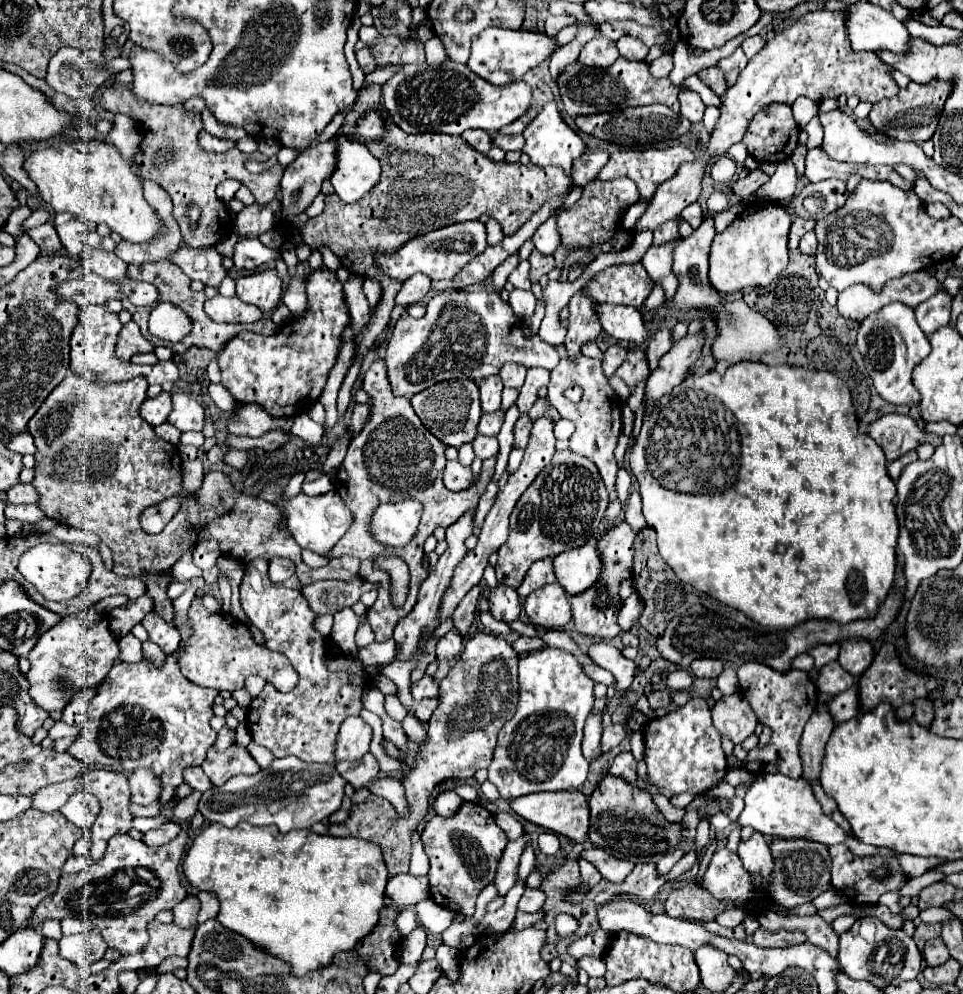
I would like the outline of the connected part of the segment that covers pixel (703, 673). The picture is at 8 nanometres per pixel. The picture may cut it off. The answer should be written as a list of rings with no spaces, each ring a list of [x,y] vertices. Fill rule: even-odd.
[[[697,659],[689,667],[691,675],[695,677],[705,677],[705,679],[715,679],[723,671],[721,659]]]

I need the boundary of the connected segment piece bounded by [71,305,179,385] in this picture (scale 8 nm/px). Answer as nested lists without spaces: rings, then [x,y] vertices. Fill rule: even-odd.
[[[89,305],[85,309],[79,309],[79,323],[73,329],[71,335],[71,369],[75,373],[95,373],[101,381],[127,381],[133,377],[145,377],[149,385],[163,385],[165,381],[175,381],[179,377],[179,369],[175,361],[157,363],[157,365],[133,365],[133,363],[121,363],[115,357],[115,341],[119,335],[119,329],[123,327],[119,317],[111,313],[105,305]]]

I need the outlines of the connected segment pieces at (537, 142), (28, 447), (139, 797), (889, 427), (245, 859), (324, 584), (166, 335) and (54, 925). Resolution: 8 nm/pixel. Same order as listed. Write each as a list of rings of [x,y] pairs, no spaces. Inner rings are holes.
[[[551,101],[547,105],[543,105],[543,109],[537,113],[537,117],[527,125],[527,129],[523,131],[525,137],[525,145],[523,145],[523,153],[527,153],[531,157],[531,163],[537,167],[547,167],[547,165],[559,165],[563,167],[567,173],[571,173],[571,165],[573,161],[583,155],[587,151],[585,143],[581,141],[581,137],[569,129],[565,125],[565,121],[561,119],[557,105]]]
[[[29,431],[21,433],[21,435],[11,435],[9,437],[9,445],[7,445],[11,451],[15,453],[21,453],[21,455],[27,455],[27,453],[35,453],[35,445],[33,445],[33,437],[29,435]]]
[[[133,771],[129,775],[131,785],[131,801],[139,805],[149,805],[151,801],[159,799],[159,779],[151,775],[151,771]]]
[[[885,415],[869,425],[869,437],[883,449],[887,461],[899,459],[907,451],[917,449],[921,443],[939,447],[941,437],[917,427],[915,419],[907,415]]]
[[[209,823],[205,829],[201,829],[199,835],[193,839],[189,851],[183,855],[183,875],[199,891],[207,891],[207,893],[217,895],[217,899],[221,903],[217,921],[223,927],[227,927],[231,931],[237,931],[239,935],[247,937],[255,945],[259,945],[265,951],[269,951],[269,953],[277,955],[279,959],[287,961],[293,967],[295,975],[305,975],[309,971],[321,969],[323,965],[329,965],[335,953],[353,949],[359,939],[363,939],[367,933],[371,933],[371,929],[379,921],[379,909],[385,907],[385,885],[387,885],[387,879],[389,879],[387,867],[385,867],[383,857],[381,857],[381,849],[375,843],[371,843],[371,841],[363,841],[363,839],[357,839],[357,837],[317,835],[317,833],[309,831],[309,829],[293,829],[293,831],[283,835],[277,827],[271,827],[271,825],[255,827],[255,825],[249,825],[249,823],[239,823],[233,829],[227,829],[221,823]]]
[[[355,579],[353,583],[319,581],[313,585],[305,585],[301,591],[303,595],[307,595],[307,603],[311,603],[317,615],[325,615],[325,613],[333,615],[343,607],[353,607],[359,601],[359,597],[369,589],[377,589],[377,587],[367,581]]]
[[[159,303],[149,317],[151,335],[163,341],[178,342],[190,332],[190,318],[171,303]]]
[[[47,919],[41,926],[42,935],[46,938],[59,940],[62,937],[60,921]]]

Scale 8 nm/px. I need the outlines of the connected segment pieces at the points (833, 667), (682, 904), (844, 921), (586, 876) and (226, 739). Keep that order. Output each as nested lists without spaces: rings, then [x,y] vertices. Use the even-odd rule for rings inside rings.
[[[831,661],[821,667],[821,675],[817,679],[817,689],[821,693],[839,695],[841,691],[849,689],[851,685],[853,685],[853,677],[837,661]]]
[[[695,883],[683,889],[671,891],[665,901],[665,913],[677,919],[713,921],[717,911],[725,911],[723,903],[711,897],[709,891],[703,891]]]
[[[841,915],[841,917],[837,917],[833,923],[831,923],[831,927],[835,929],[835,933],[837,935],[841,935],[841,933],[845,933],[845,931],[849,931],[851,929],[851,925],[857,921],[857,917],[855,915]]]
[[[579,859],[579,865],[581,865],[581,879],[583,879],[583,887],[591,887],[591,885],[597,885],[601,881],[601,873],[585,859]]]
[[[227,725],[217,733],[217,741],[215,741],[215,749],[217,751],[223,751],[225,747],[229,747],[231,743],[235,741],[235,731],[233,729],[229,729]]]

